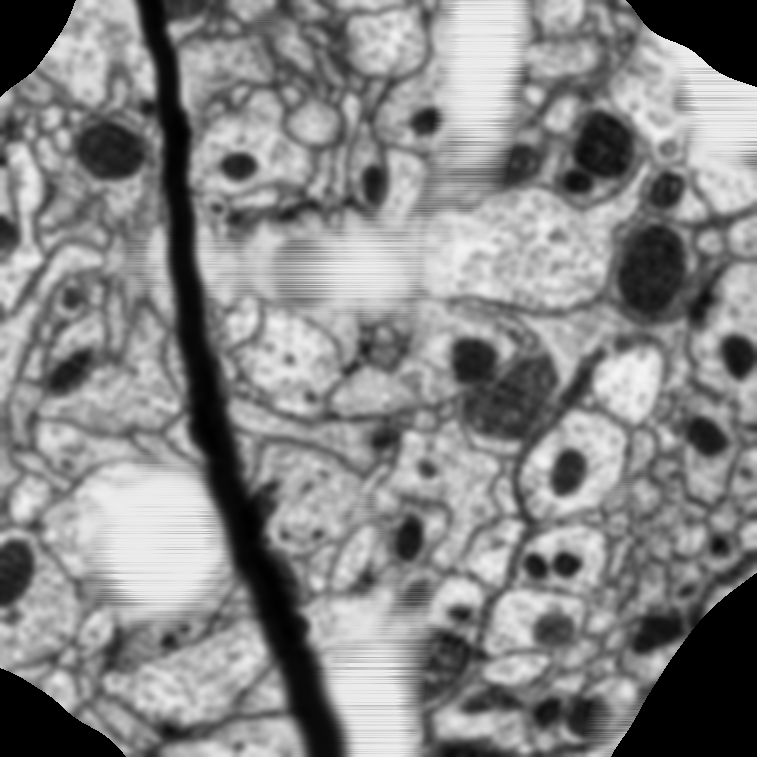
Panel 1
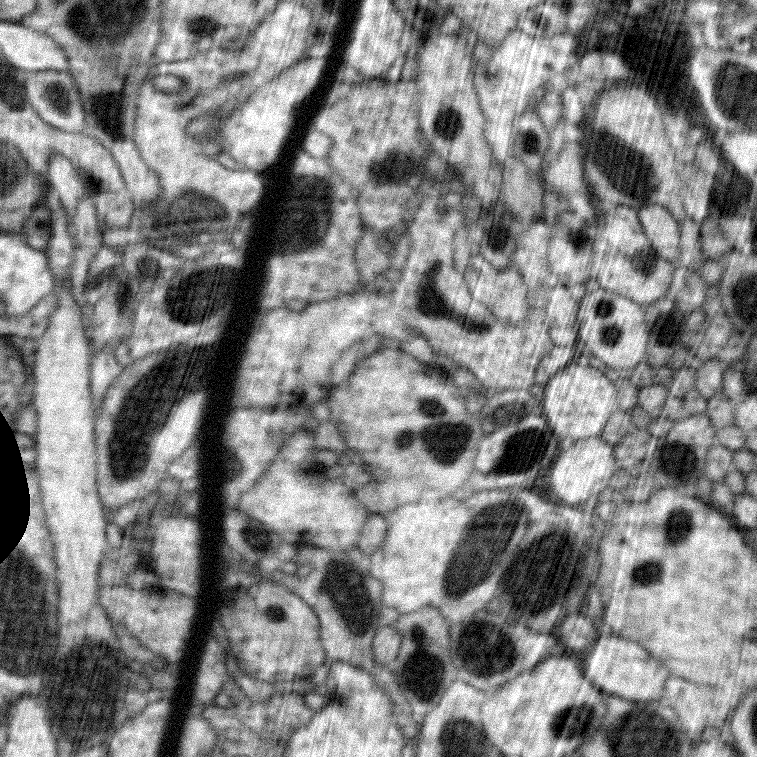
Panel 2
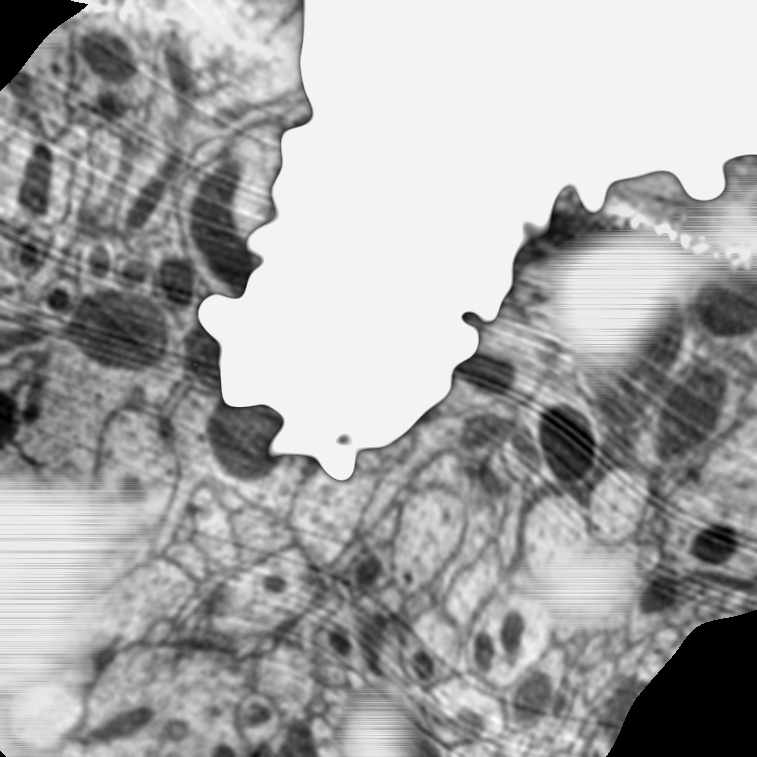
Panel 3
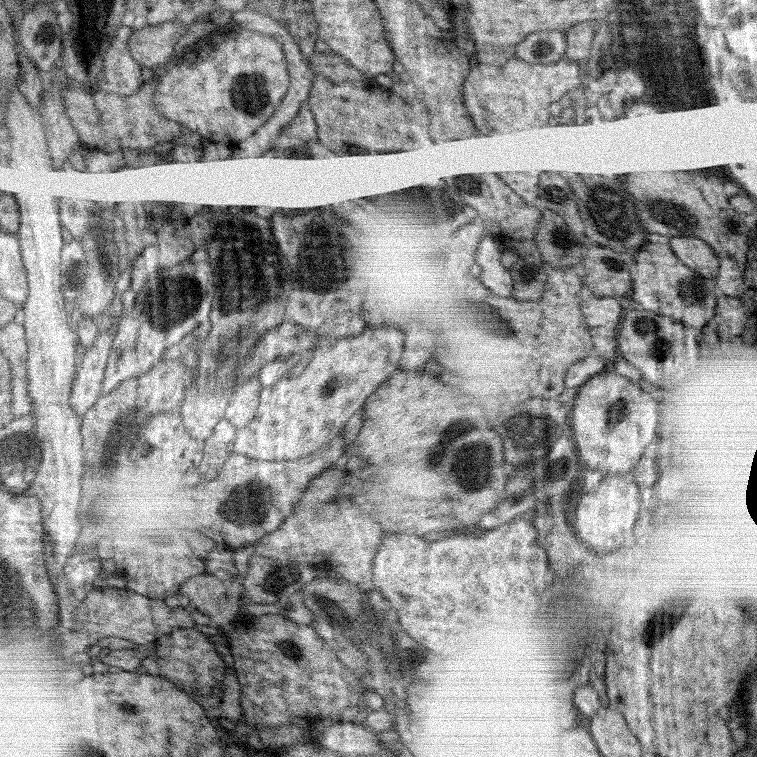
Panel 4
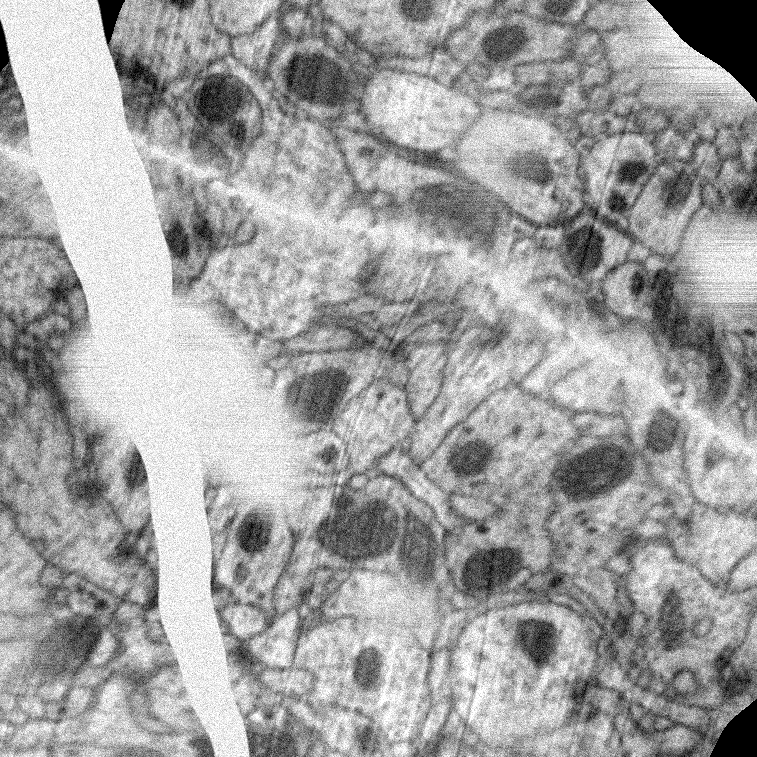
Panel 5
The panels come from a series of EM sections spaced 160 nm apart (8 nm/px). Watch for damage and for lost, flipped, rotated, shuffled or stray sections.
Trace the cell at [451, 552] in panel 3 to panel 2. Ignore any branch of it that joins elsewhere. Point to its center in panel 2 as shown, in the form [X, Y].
[503, 293]

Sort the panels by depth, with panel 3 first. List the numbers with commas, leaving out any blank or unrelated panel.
3, 2, 4, 1, 5

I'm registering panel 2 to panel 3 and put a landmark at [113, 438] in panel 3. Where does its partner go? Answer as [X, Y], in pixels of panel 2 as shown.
[257, 124]

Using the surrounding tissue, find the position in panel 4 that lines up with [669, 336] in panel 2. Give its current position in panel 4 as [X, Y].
[715, 349]

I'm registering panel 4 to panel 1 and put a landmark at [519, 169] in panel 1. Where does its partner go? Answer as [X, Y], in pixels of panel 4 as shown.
[410, 664]

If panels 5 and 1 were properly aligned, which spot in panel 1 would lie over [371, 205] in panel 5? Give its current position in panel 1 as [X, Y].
[526, 321]

